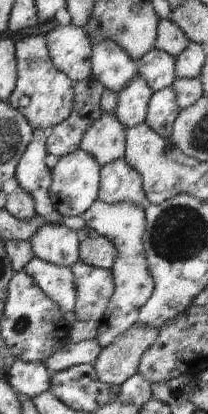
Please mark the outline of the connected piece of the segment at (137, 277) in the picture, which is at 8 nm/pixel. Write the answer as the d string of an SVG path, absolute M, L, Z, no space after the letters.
M95 200L85 213L80 215L86 225L106 237L118 252L114 264L109 270L114 279L114 292L108 301L107 309L98 325L97 340L102 348L106 348L119 334L125 333L131 325L138 321L140 309L147 303L154 290L154 281L148 270L142 237L146 226L146 215L143 208L121 202L111 204Z

